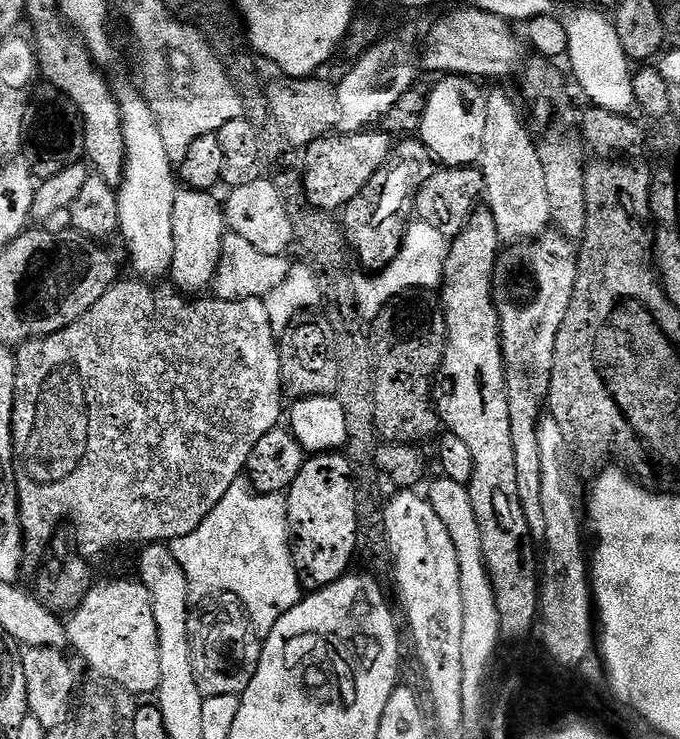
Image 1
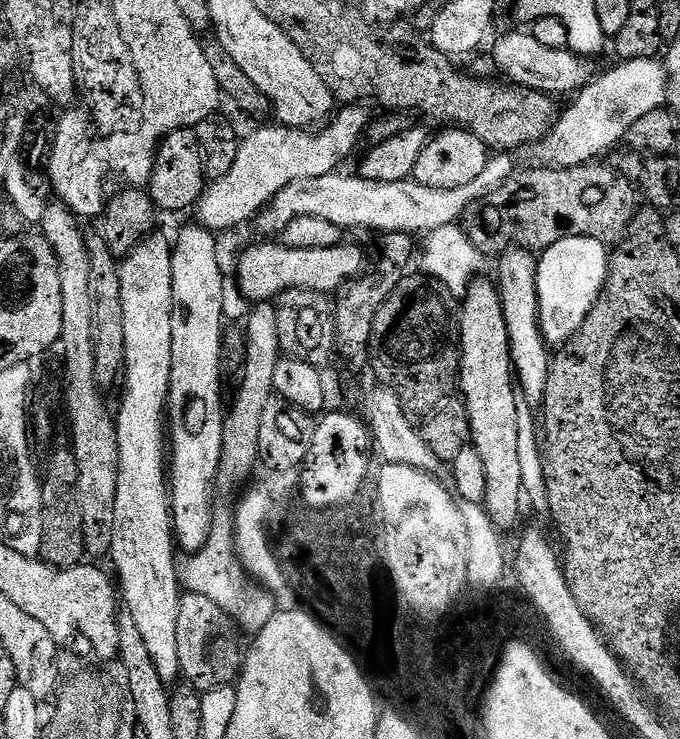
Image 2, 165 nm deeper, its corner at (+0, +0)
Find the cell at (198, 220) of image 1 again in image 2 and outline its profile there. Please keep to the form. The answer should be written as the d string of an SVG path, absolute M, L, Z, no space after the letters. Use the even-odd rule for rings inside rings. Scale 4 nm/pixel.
M199 222L180 232L172 250L172 321L170 322L170 390L166 414L170 423L170 503L172 505L172 531L179 551L191 554L202 550L212 533L212 523L218 515L216 492L220 459L224 449L224 418L226 404L220 401L220 351L224 348L223 286L226 275L220 269L217 237Z

